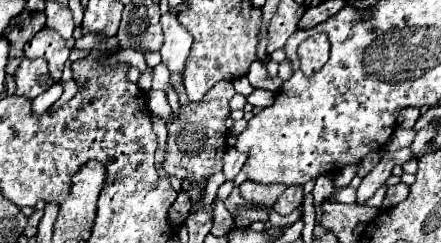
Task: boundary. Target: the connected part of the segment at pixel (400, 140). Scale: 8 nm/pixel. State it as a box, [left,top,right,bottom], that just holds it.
[386,128,416,150]

